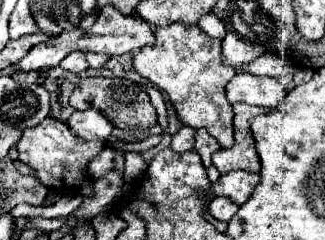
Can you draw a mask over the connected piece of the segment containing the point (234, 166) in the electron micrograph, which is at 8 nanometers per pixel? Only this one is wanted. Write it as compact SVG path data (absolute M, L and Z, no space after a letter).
M233 104L235 118L235 144L227 150L219 150L213 154L213 164L221 174L227 174L231 170L249 170L249 172L259 172L259 156L255 150L253 134L249 128L251 118L257 116L257 108L249 104Z

